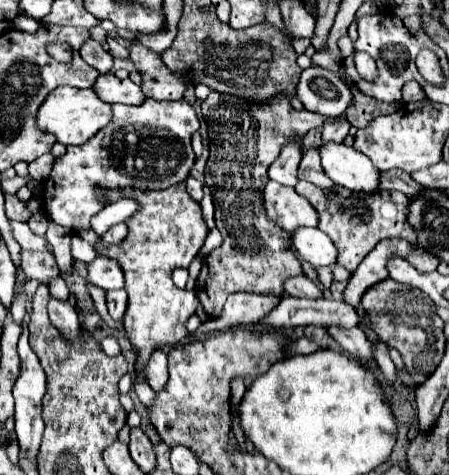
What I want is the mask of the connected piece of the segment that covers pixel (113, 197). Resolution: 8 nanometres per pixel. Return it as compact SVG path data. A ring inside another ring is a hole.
M178 182L166 190L96 190L96 196L104 204L112 204L120 198L134 198L140 204L138 212L126 220L130 234L122 244L94 244L94 248L98 256L120 262L120 268L124 270L128 310L122 322L128 340L138 350L140 368L144 368L146 360L150 358L148 354L152 354L156 348L174 346L188 336L186 320L194 314L200 302L196 294L178 290L174 286L172 272L176 268L190 266L208 236L208 226L202 218L200 204L186 192L186 182Z

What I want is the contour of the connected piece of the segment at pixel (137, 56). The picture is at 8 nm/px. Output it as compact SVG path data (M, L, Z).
M132 42L130 60L134 62L136 70L140 70L144 82L142 92L148 94L152 100L180 100L184 96L184 84L188 82L186 76L170 72L160 54L152 52L150 48L142 46L140 42Z

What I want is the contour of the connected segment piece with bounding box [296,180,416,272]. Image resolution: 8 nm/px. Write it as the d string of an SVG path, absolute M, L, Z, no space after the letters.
M300 180L296 184L296 192L308 198L308 202L318 210L320 214L318 228L332 238L334 246L338 248L338 264L344 266L348 272L354 272L358 264L364 260L364 256L384 238L404 236L416 244L416 230L408 226L408 198L402 192L382 190L374 196L368 196L340 186L334 190L324 190L312 186L306 180Z

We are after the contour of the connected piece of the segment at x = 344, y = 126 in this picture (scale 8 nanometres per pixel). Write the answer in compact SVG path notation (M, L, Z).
M346 120L324 124L322 142L344 142L344 138L348 136L348 128L350 128L350 124Z

